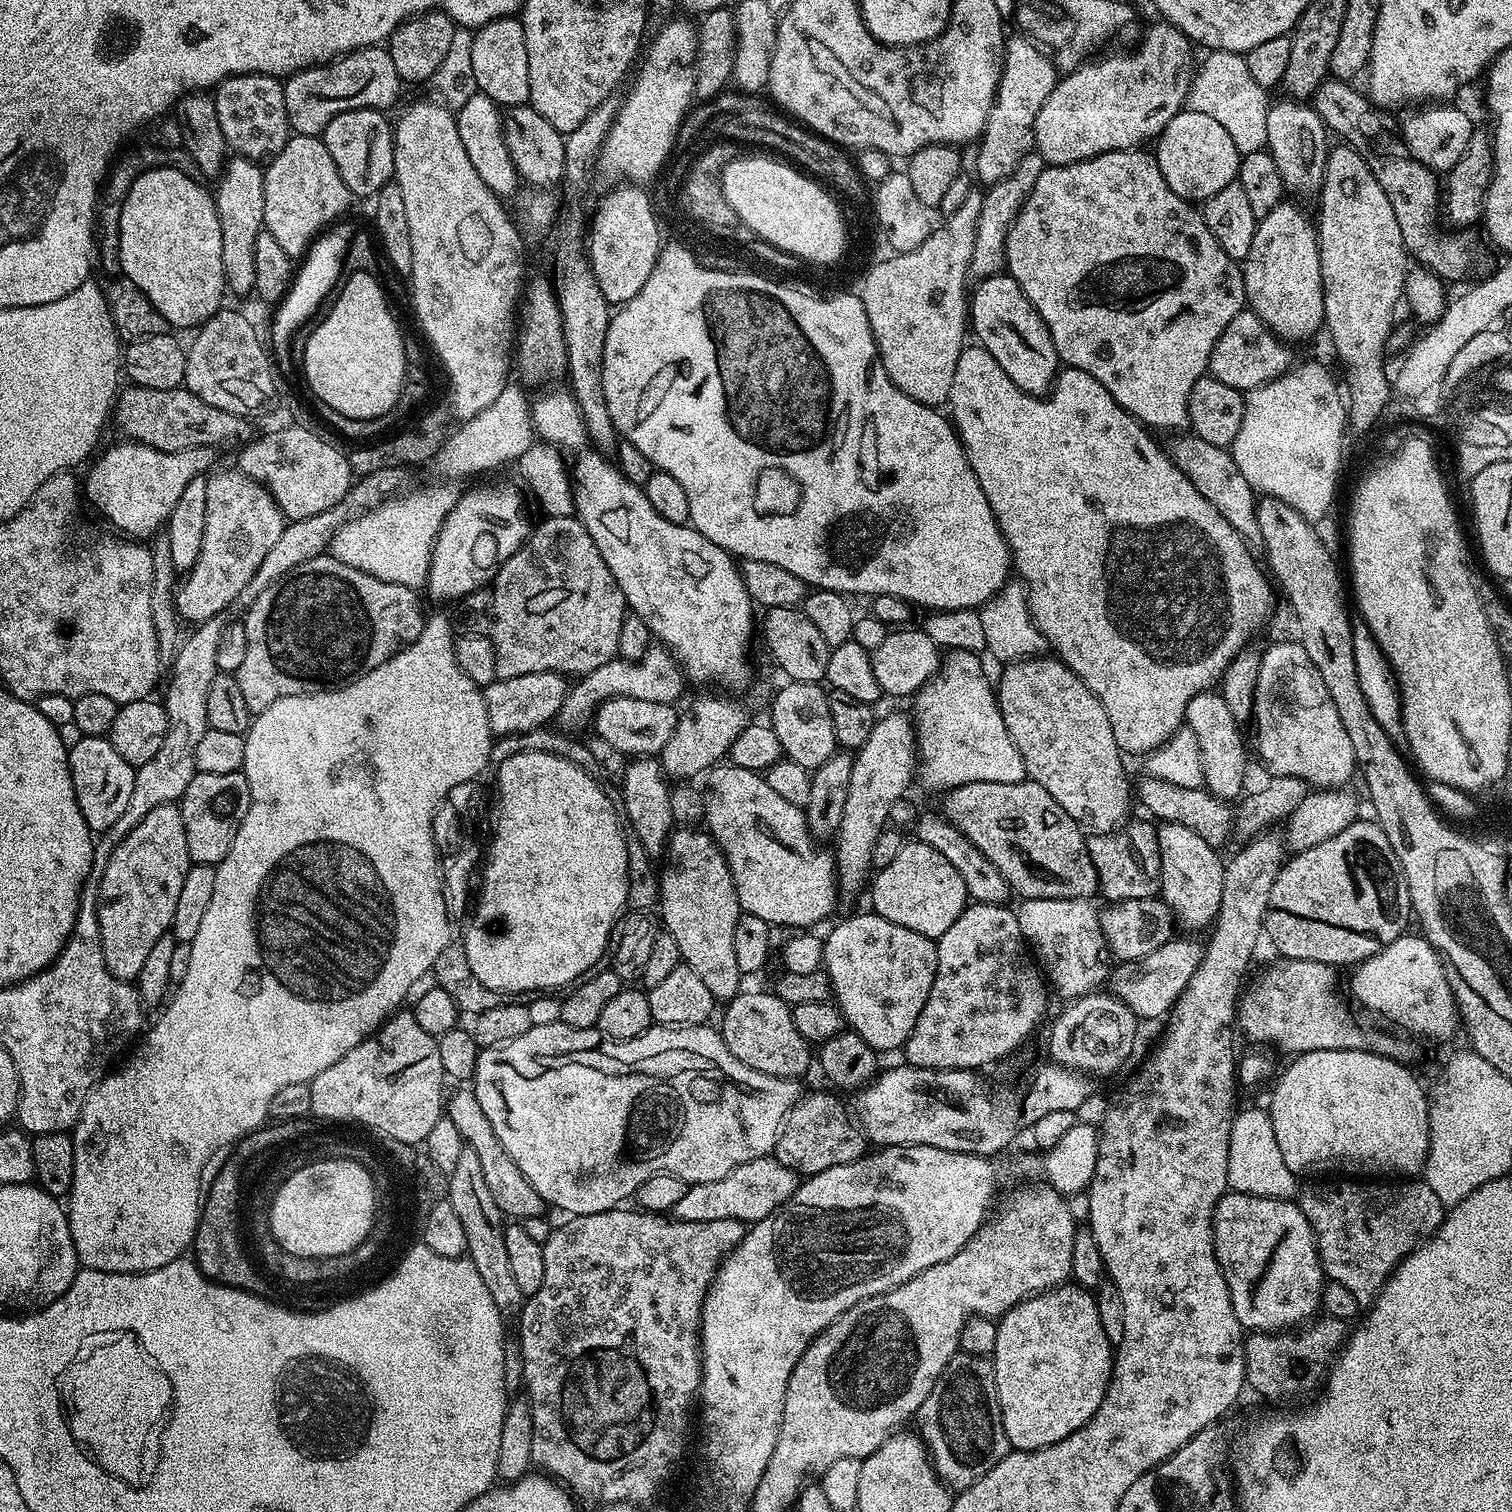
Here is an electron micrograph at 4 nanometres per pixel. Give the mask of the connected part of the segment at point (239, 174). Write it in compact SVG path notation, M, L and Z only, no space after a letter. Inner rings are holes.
M233 155L224 165L224 171L215 181L214 199L218 210L218 222L222 222L222 266L224 282L229 293L244 296L255 289L254 242L258 234L265 231L264 168L255 160ZM217 183L217 184L216 184Z

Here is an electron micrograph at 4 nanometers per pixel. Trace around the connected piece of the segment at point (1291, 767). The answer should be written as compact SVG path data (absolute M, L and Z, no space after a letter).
M1284 640L1281 644L1272 644L1268 649L1260 652L1260 669L1258 670L1258 686L1254 694L1254 706L1252 707L1252 720L1256 724L1256 748L1254 744L1254 752L1260 755L1260 760L1269 768L1272 776L1289 776L1290 778L1302 778L1313 789L1323 790L1325 788L1343 788L1349 782L1352 772L1357 771L1356 755L1354 754L1354 746L1350 746L1350 737L1346 735L1346 729L1342 726L1342 718L1338 718L1338 709L1334 707L1334 702L1330 698L1330 693L1326 690L1326 685L1322 683L1322 674L1318 674L1318 670L1314 666L1314 662L1310 662L1310 654L1304 652L1303 646L1298 642L1292 644L1288 640Z

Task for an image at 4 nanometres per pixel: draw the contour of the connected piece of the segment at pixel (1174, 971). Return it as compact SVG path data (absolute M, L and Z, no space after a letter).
M1173 938L1158 946L1158 950L1146 954L1146 958L1117 963L1110 972L1111 995L1130 1006L1132 1013L1141 1021L1167 1017L1178 1002L1182 990L1186 990L1190 978L1194 978L1194 970L1198 970L1204 957L1204 947L1201 941Z

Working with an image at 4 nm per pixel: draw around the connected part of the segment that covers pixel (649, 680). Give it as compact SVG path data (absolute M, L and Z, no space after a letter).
M650 646L635 660L617 658L606 662L606 666L598 666L598 670L579 677L569 687L562 702L558 724L569 733L579 733L579 728L584 728L587 724L589 727L593 723L597 706L615 696L643 698L645 702L675 705L676 699L684 692L684 684L686 685L686 673L680 667L679 660L663 646Z

